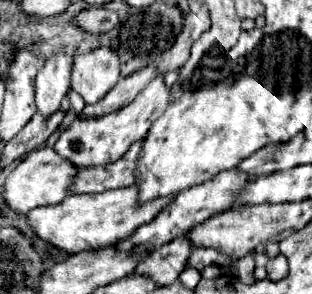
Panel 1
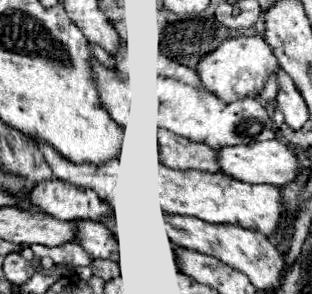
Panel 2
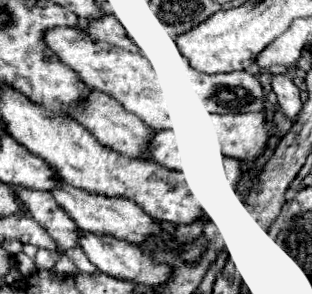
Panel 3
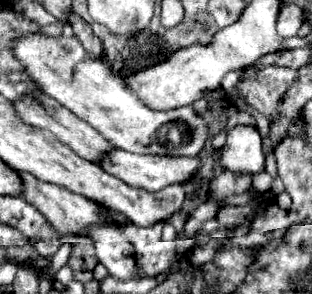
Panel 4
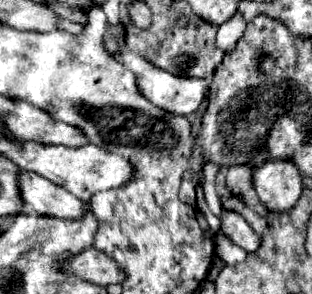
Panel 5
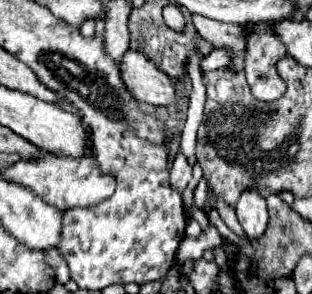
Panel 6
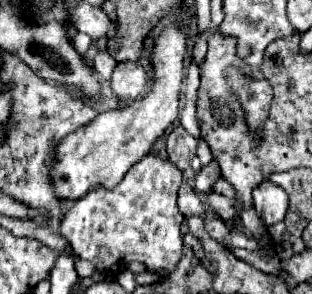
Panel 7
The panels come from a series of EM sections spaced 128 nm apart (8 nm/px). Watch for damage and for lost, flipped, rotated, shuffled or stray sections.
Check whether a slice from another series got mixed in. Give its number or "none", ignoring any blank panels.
none

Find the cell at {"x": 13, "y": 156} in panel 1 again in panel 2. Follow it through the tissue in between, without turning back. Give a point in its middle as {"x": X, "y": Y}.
{"x": 304, "y": 138}

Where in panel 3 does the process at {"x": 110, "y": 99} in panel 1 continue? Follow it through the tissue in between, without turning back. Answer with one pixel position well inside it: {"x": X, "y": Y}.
{"x": 106, "y": 30}

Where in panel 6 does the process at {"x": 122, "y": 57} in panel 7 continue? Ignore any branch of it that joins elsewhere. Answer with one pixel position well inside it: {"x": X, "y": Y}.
{"x": 150, "y": 34}

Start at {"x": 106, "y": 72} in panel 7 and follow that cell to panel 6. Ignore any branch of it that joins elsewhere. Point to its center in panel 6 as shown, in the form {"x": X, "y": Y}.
{"x": 118, "y": 11}

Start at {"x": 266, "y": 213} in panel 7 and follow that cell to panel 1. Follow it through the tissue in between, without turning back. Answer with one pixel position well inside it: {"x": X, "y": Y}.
{"x": 52, "y": 82}

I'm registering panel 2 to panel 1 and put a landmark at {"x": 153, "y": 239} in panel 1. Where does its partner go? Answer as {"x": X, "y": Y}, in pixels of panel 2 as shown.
{"x": 199, "y": 232}

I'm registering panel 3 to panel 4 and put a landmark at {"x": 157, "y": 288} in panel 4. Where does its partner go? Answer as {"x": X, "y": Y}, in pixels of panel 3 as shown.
{"x": 133, "y": 269}

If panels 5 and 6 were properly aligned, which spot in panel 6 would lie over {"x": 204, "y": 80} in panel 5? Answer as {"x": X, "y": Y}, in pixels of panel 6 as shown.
{"x": 195, "y": 86}

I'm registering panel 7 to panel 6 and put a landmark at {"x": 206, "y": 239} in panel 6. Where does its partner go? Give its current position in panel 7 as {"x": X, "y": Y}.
{"x": 213, "y": 224}

